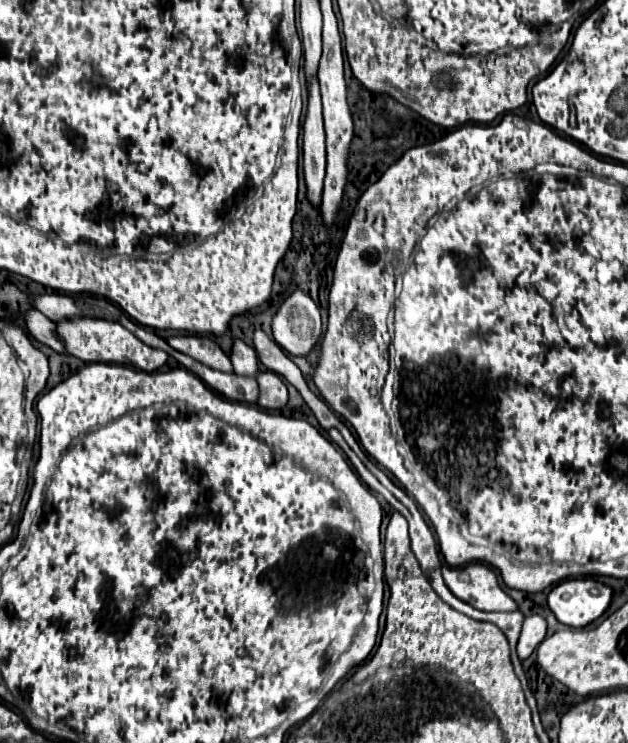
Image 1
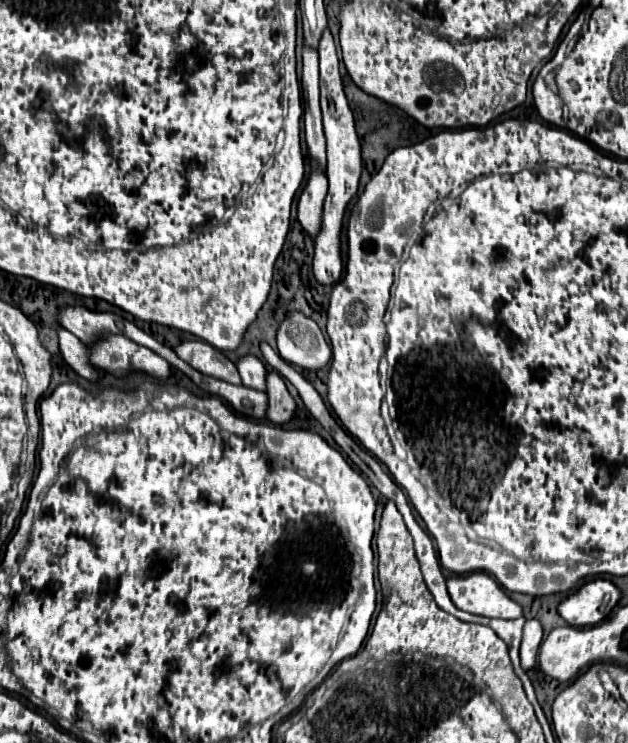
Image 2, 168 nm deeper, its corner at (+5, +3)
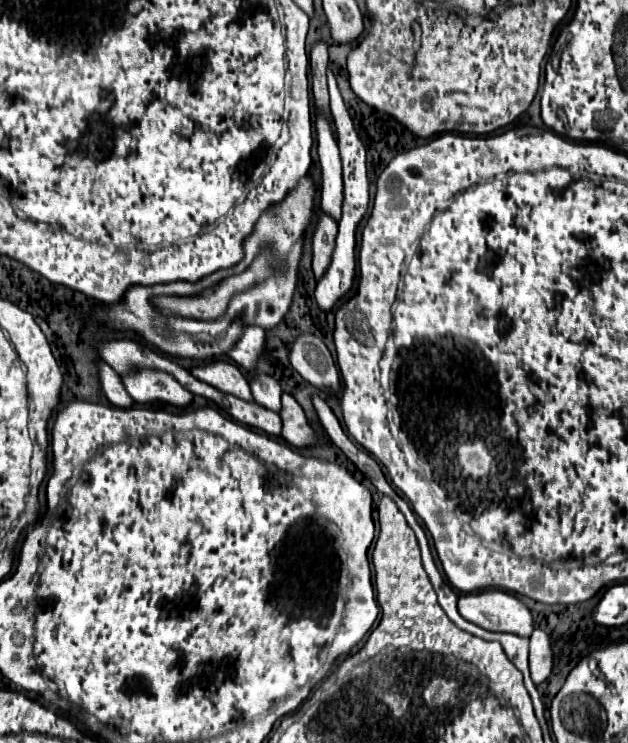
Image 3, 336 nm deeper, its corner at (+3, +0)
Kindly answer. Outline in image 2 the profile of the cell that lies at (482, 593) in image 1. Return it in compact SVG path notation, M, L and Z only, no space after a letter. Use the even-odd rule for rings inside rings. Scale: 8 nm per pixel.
M466 574L448 580L452 602L470 614L516 620L522 616L522 606L510 600L500 584L488 574Z

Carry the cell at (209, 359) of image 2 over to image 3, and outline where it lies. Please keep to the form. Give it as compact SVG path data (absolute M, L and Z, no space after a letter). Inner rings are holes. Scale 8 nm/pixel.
M210 361L204 365L198 365L192 369L192 375L196 379L224 391L230 395L236 395L244 401L252 401L248 379L240 373L240 369L228 361Z

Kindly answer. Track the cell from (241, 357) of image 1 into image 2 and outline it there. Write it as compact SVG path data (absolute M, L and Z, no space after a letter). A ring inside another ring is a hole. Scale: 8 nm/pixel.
M244 356L240 362L238 362L238 372L242 376L242 382L244 386L248 388L254 388L254 390L262 390L266 392L266 366L254 358L254 356Z

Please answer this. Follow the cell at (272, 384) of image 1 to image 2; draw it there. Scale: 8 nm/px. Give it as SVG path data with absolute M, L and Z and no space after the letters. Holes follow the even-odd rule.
M270 372L268 374L268 420L274 424L286 424L294 418L296 412L296 402L290 396L290 392L286 390L284 380L276 374Z

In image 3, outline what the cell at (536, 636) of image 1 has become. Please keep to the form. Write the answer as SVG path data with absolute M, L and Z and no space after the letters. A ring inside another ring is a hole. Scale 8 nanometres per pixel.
M534 629L530 635L530 673L538 685L548 679L552 671L552 647L550 639L542 629Z

